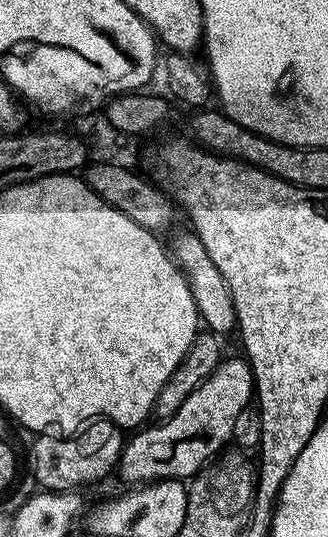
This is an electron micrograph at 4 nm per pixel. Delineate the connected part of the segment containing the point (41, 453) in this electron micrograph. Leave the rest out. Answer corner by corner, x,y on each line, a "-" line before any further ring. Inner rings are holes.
109,418
95,419
71,436
57,436
44,432
32,446
32,474
37,487
48,492
76,492
79,486
100,482
108,473
117,469
125,439
120,438
121,427
115,426

